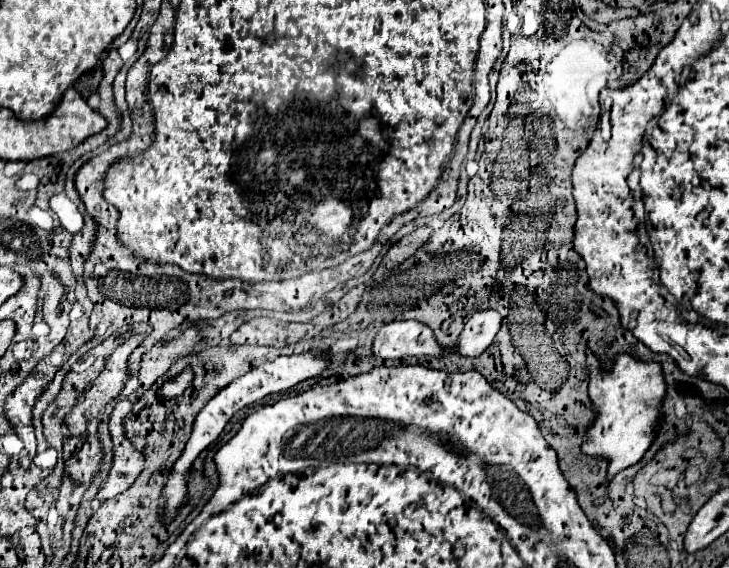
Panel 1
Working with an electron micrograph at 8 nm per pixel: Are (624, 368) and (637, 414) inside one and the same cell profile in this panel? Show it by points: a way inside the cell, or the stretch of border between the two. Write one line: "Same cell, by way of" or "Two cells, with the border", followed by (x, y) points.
Same cell, by way of (628, 398)

